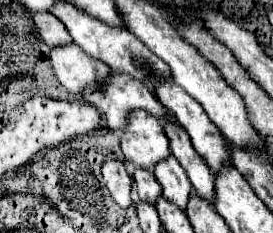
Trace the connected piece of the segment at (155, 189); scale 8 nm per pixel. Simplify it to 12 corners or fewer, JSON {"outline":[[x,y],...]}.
{"outline":[[135,167],[141,201],[155,203],[161,185],[149,169]]}

